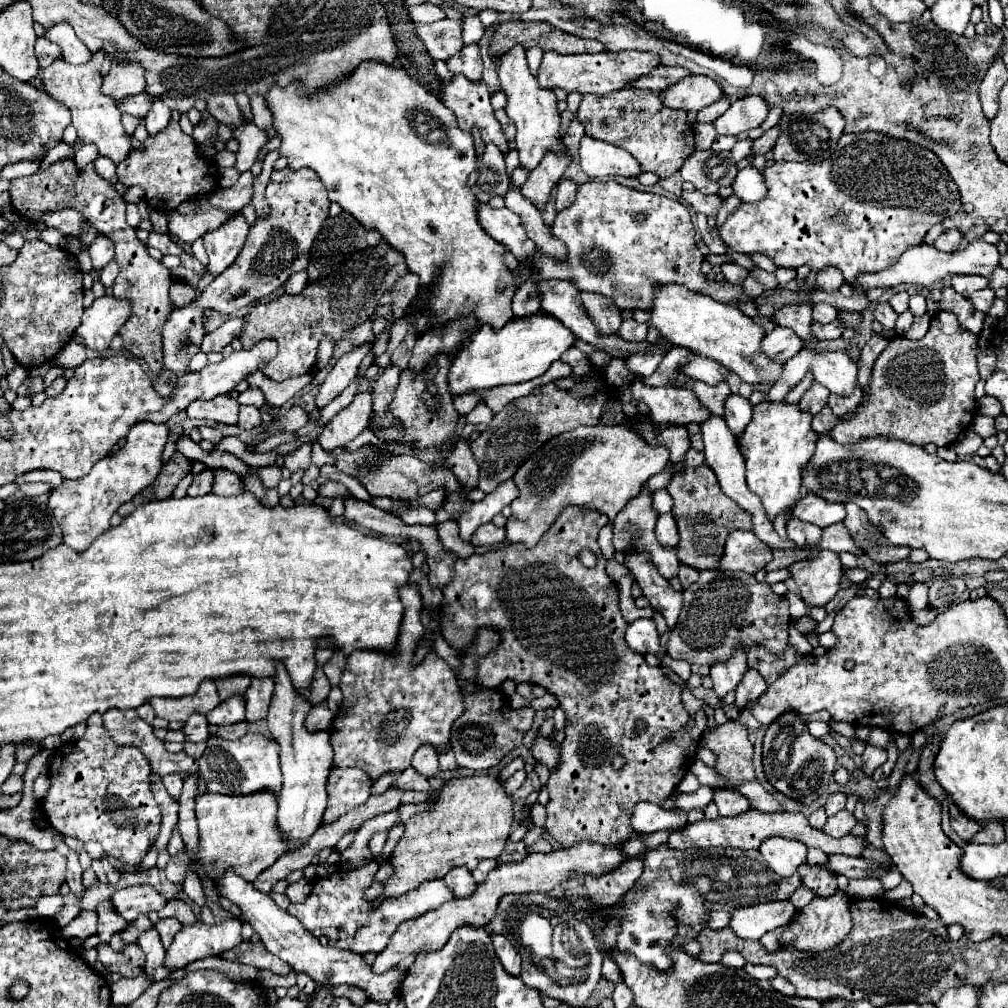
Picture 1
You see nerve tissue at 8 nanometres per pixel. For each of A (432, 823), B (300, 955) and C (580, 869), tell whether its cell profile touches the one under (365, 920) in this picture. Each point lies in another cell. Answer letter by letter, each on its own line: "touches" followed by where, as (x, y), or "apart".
A: touches (404, 893)
B: touches (301, 923)
C: touches (411, 920)

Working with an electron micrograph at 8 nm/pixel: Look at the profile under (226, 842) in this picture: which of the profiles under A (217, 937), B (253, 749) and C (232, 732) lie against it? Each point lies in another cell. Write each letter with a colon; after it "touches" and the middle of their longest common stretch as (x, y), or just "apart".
A: apart
B: touches (243, 794)
C: apart

